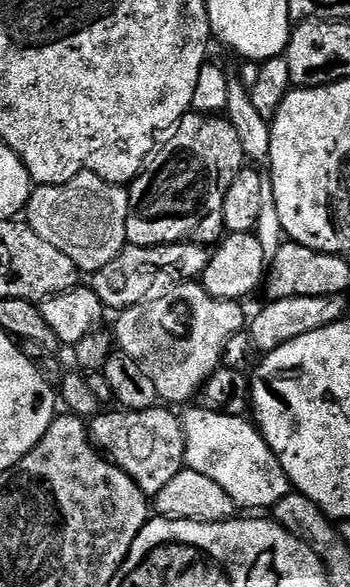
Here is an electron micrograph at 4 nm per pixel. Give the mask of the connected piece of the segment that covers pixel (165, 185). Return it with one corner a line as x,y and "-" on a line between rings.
196,112
185,114
128,187
126,243
143,246
150,241
144,218
178,218
181,222
193,222
197,230
203,229
205,221
209,221
211,229
220,231
225,225
223,200
246,162
239,135
227,117

